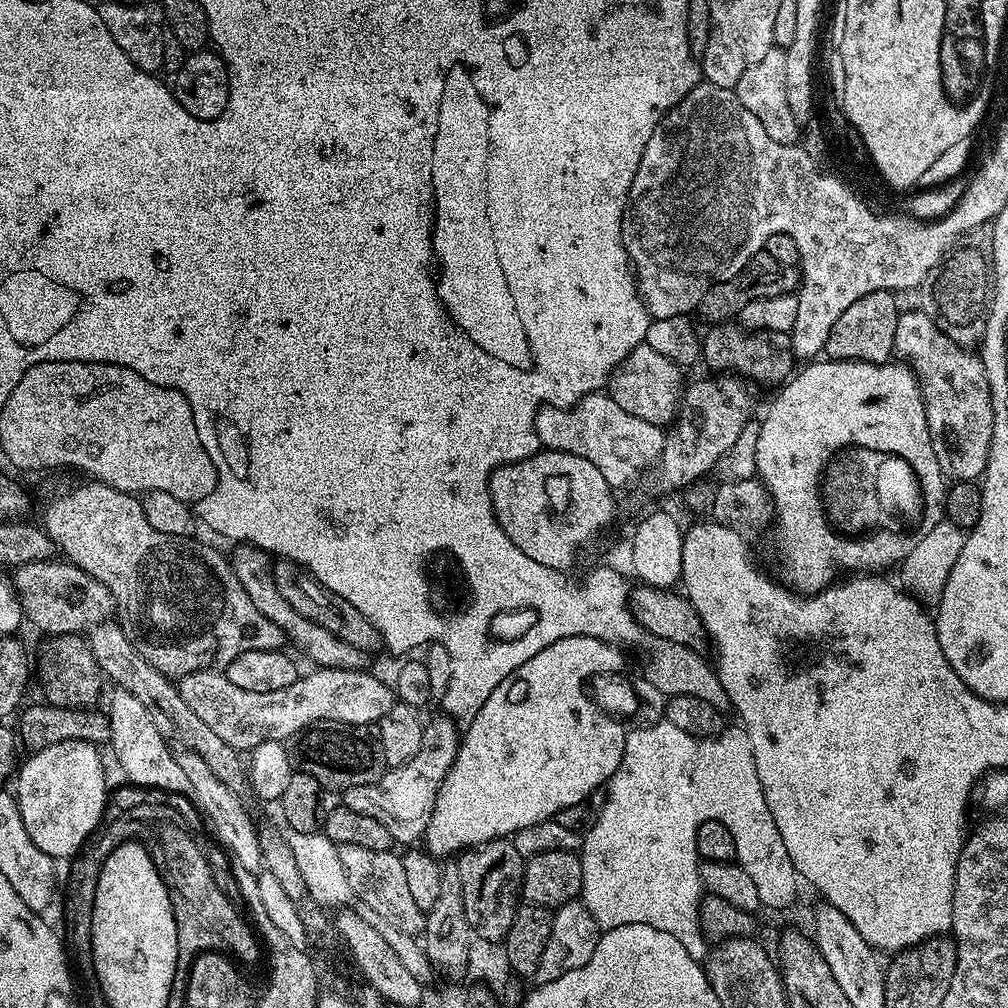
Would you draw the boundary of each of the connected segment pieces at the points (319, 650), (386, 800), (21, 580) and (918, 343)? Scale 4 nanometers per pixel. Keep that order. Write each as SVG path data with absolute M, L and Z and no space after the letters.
M253 546L237 548L240 549L236 553L231 553L230 563L232 569L236 571L238 582L242 582L246 594L250 594L250 602L254 602L254 606L258 606L258 610L262 610L262 614L266 614L266 618L274 622L274 626L282 629L290 644L293 644L298 651L305 652L313 660L313 665L321 668L353 669L363 669L367 665L366 662L370 659L369 653L363 652L361 648L350 646L345 640L339 640L334 634L330 634L330 630L302 618L302 614L298 614L289 606L286 598L282 598L282 594L276 589L269 557L260 548Z
M445 715L428 720L424 725L418 753L398 767L388 768L383 775L366 786L354 786L343 791L343 807L378 818L397 843L408 844L423 837L440 789L459 748L459 733L455 723Z
M53 558L42 562L30 562L21 564L15 569L16 573L11 573L10 579L13 588L16 590L16 599L20 601L23 615L36 628L48 632L49 637L70 635L72 633L84 634L88 629L96 624L111 621L114 616L114 605L112 595L102 582L98 582L90 574L86 574L77 564L63 562L59 564L59 559Z
M919 310L901 311L898 330L894 330L894 346L895 355L912 369L920 387L935 463L949 481L979 481L988 465L994 434L992 395L983 359L975 351L946 338L929 316Z

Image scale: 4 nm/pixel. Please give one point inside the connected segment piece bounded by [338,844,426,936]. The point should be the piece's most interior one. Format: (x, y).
(377, 878)

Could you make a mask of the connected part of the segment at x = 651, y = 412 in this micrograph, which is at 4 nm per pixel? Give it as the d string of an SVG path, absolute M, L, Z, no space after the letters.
M636 344L608 377L606 392L614 398L614 402L618 402L618 406L622 406L622 410L626 410L626 414L634 414L634 418L642 418L651 424L668 426L676 419L676 409L680 407L680 397L686 387L686 380L680 377L680 372L681 365L670 362L670 358L658 354L658 350L649 344Z

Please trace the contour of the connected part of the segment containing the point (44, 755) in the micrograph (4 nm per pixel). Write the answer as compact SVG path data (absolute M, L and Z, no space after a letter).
M67 740L66 742L58 742L57 744L51 744L46 746L42 750L31 753L27 758L28 761L19 765L18 771L14 776L14 784L16 780L16 789L14 789L14 795L16 797L16 805L18 810L22 814L22 822L26 826L26 834L30 834L30 838L34 842L34 846L38 846L38 850L42 850L45 854L53 858L61 858L60 856L68 856L67 858L75 857L78 851L83 847L85 843L90 839L93 833L101 827L100 815L104 812L104 795L109 795L110 788L104 785L104 764L100 761L101 749L95 744L88 744L84 740Z

